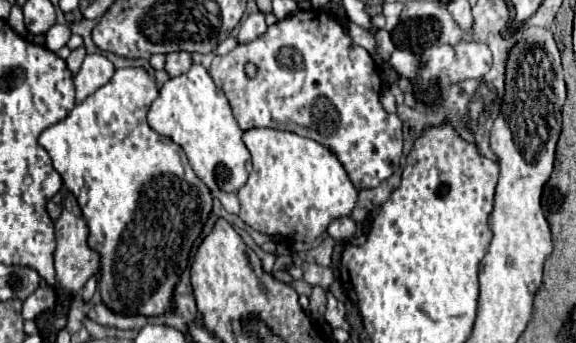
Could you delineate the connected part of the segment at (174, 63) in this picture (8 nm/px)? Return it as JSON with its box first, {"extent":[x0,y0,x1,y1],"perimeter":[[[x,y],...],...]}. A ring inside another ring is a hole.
{"extent":[165,51,193,77],"perimeter":[[[187,51],[169,53],[169,55],[167,55],[167,63],[165,63],[165,71],[167,71],[171,77],[177,77],[177,75],[183,75],[185,71],[189,71],[191,65],[193,65],[191,53],[187,53]]]}

